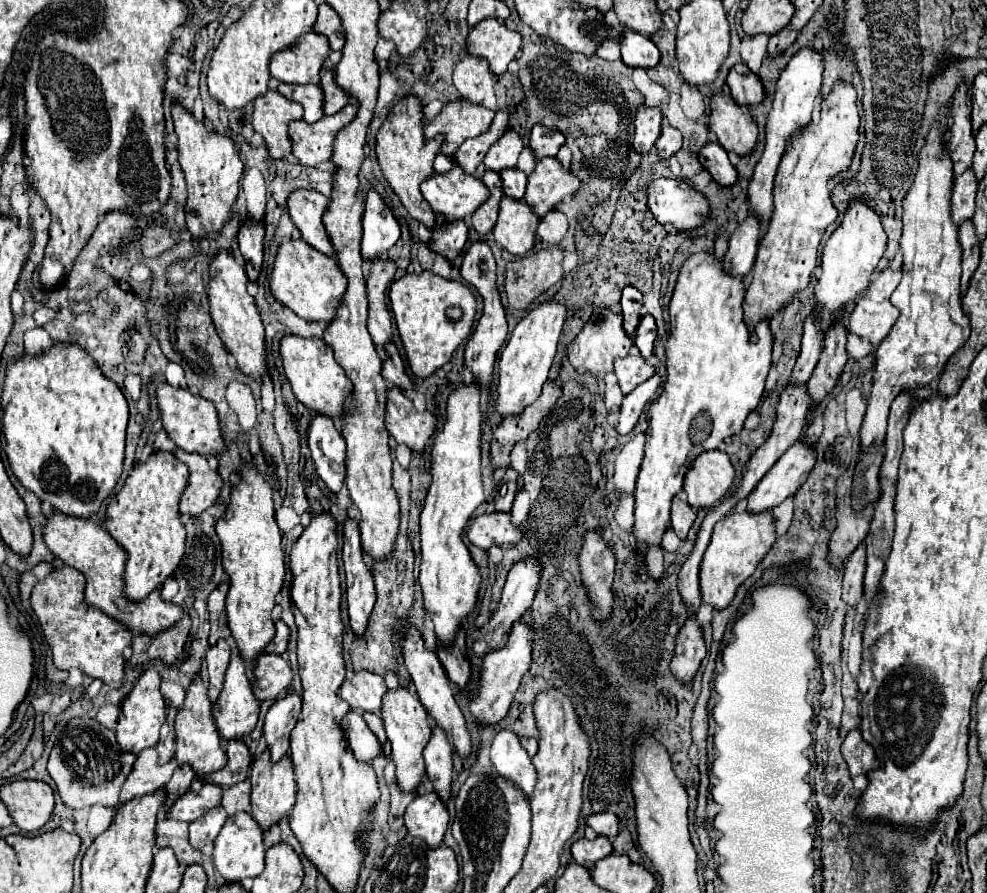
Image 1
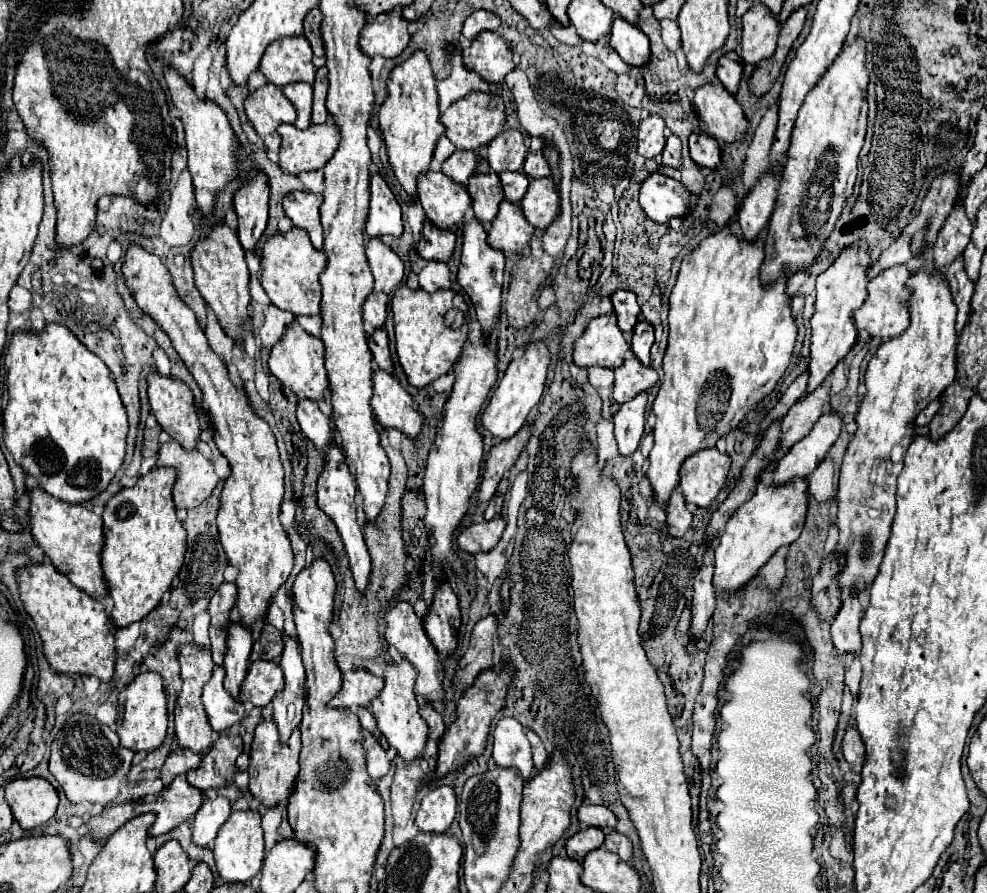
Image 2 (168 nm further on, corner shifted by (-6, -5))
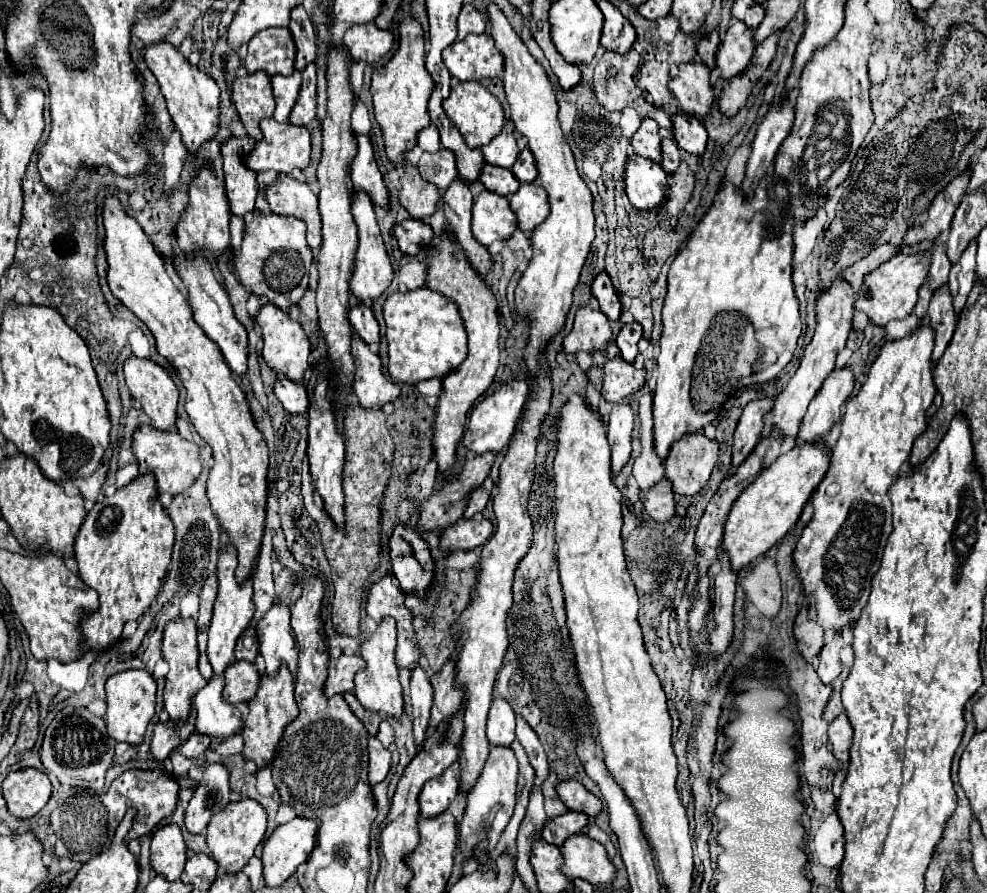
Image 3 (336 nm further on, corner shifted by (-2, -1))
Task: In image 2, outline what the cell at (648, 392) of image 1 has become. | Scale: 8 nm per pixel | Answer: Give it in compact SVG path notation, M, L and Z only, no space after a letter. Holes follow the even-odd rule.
M639 393L635 399L623 403L613 415L615 421L615 439L619 445L619 455L633 455L639 447L643 425L645 425L645 405L647 393Z

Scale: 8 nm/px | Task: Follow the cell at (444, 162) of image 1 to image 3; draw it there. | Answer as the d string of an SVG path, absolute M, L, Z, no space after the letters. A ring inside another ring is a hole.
M435 125L425 127L425 129L419 133L417 145L419 145L423 151L429 151L429 153L439 151L439 149L441 149L441 139L439 139L439 131L437 131L437 127L435 127Z

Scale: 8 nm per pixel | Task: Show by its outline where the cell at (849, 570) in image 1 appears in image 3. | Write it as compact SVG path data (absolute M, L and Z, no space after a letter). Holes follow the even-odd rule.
M837 631L835 635L831 635L827 639L827 643L823 645L823 649L819 653L817 673L823 683L831 683L841 673L841 657L839 657L841 649L843 649L843 633Z

